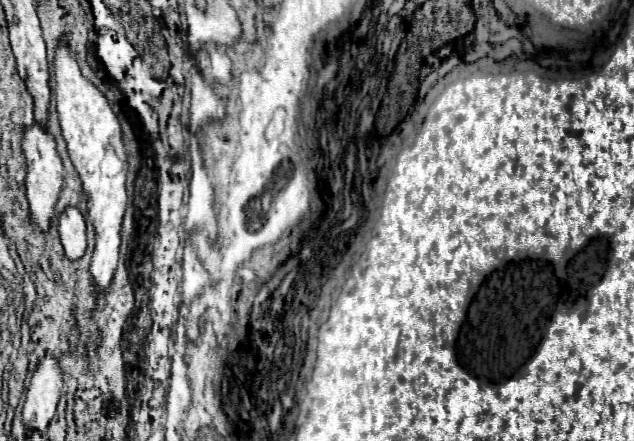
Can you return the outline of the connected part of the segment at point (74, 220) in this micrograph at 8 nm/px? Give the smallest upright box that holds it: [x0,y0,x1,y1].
[58,207,86,261]

